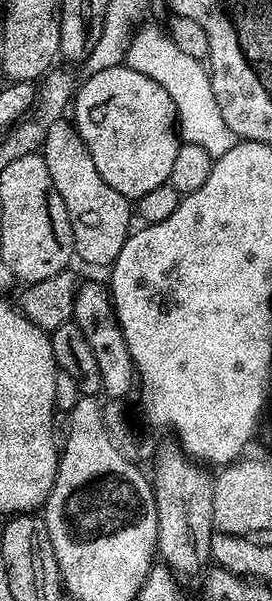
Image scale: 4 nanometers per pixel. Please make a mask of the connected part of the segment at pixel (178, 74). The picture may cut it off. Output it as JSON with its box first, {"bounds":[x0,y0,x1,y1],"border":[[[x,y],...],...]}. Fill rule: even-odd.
{"bounds":[124,24,239,158],"border":[[[147,24],[138,27],[133,33],[124,67],[139,70],[139,74],[147,74],[147,78],[159,82],[159,86],[163,86],[163,90],[171,94],[171,102],[177,107],[179,136],[184,143],[203,146],[203,150],[207,150],[207,154],[214,158],[227,154],[227,150],[239,143],[239,138],[231,130],[231,126],[223,122],[223,110],[219,110],[219,102],[215,98],[213,82],[206,65],[183,54],[183,50],[179,50],[179,46],[171,42],[168,31]]]}

